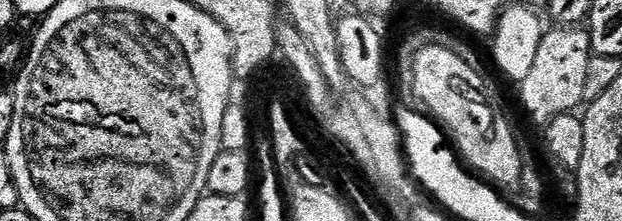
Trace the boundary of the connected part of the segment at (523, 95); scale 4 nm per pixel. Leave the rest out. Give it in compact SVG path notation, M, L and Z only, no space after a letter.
M555 25L554 30L547 29L540 40L540 49L536 52L536 60L532 63L532 69L528 71L528 76L517 83L518 98L522 101L522 106L526 109L526 114L535 122L539 128L545 127L556 116L575 113L586 102L584 96L584 84L588 81L588 60L592 57L590 48L590 31L577 26L559 26Z

